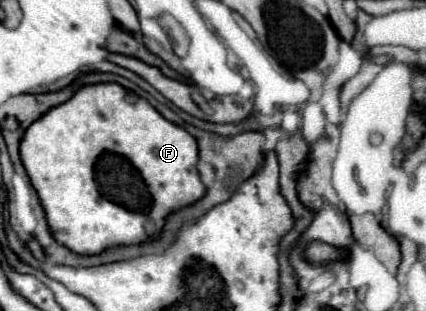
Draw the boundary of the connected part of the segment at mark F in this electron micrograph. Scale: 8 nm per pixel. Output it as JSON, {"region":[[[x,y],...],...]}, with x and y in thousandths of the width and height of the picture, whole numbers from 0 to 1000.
{"region":[[[268,264],[263,270],[192,277],[192,289],[183,289],[183,302],[174,302],[174,315],[164,315],[164,328],[150,328],[146,341],[127,341],[127,354],[117,354],[117,367],[99,367],[99,379],[89,379],[89,392],[80,392],[80,405],[70,405],[70,418],[61,418],[61,431],[52,437],[47,508],[52,508],[52,527],[61,534],[70,585],[80,598],[85,624],[89,624],[89,643],[103,669],[103,682],[108,682],[108,707],[113,707],[113,727],[117,727],[117,746],[122,746],[127,772],[160,791],[178,817],[230,817],[230,810],[239,810],[258,791],[272,791],[272,785],[338,778],[338,765],[357,765],[376,746],[394,682],[404,682],[408,669],[427,669],[427,662],[441,662],[441,656],[460,650],[484,617],[484,605],[469,579],[465,540],[460,540],[465,463],[460,463],[455,437],[441,431],[432,412],[394,392],[338,315],[310,309],[305,289],[296,289],[291,277],[268,270]]]}

